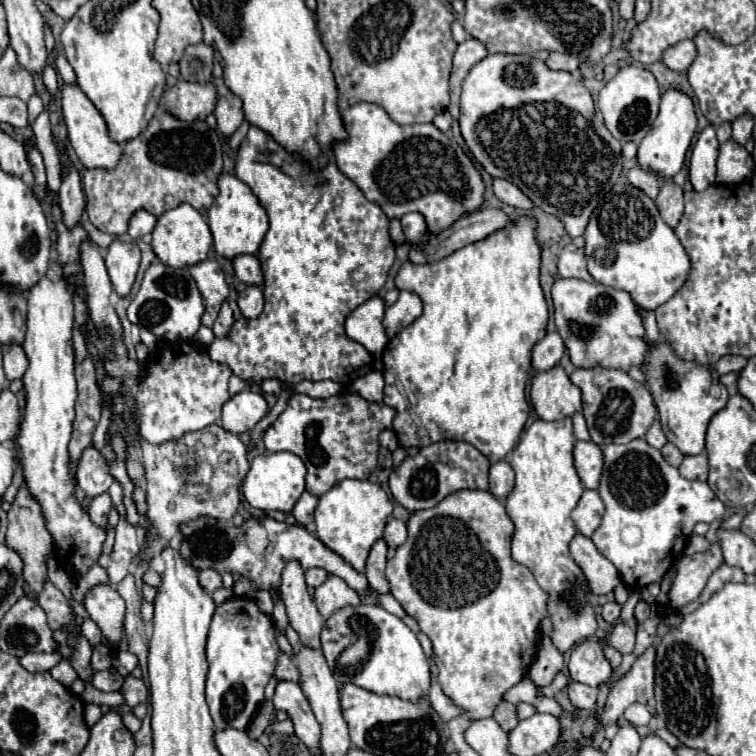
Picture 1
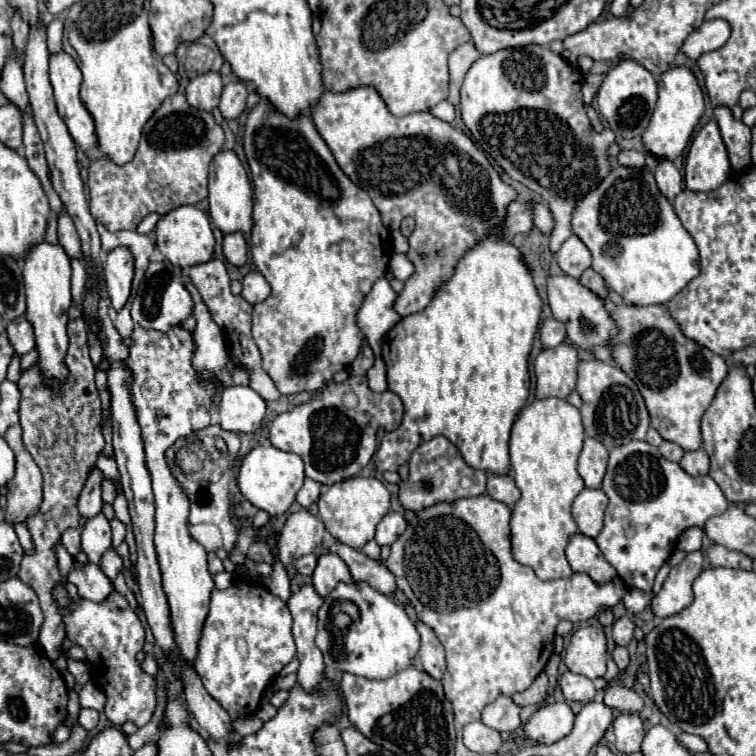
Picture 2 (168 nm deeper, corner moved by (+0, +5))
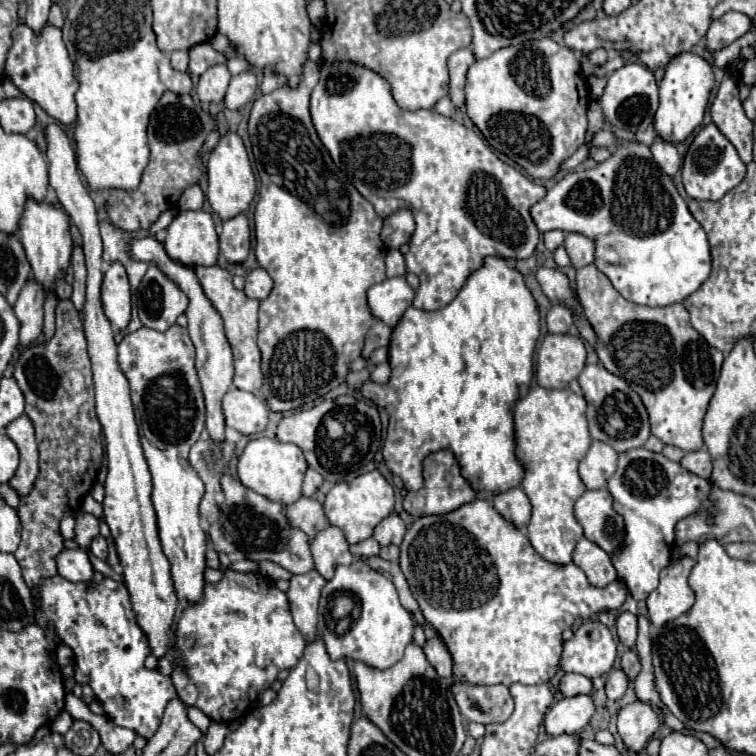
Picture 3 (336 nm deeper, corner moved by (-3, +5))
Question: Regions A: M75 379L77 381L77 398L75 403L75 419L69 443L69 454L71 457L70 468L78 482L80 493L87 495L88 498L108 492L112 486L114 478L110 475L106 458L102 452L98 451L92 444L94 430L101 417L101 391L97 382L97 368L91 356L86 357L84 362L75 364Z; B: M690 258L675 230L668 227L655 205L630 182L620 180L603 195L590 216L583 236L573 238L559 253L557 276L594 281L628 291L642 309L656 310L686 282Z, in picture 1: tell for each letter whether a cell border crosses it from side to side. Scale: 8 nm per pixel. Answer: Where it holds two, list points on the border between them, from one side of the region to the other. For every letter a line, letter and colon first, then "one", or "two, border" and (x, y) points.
A: two, border (90, 444), (81, 451), (74, 472)
B: two, border (583, 236), (586, 270), (593, 277)

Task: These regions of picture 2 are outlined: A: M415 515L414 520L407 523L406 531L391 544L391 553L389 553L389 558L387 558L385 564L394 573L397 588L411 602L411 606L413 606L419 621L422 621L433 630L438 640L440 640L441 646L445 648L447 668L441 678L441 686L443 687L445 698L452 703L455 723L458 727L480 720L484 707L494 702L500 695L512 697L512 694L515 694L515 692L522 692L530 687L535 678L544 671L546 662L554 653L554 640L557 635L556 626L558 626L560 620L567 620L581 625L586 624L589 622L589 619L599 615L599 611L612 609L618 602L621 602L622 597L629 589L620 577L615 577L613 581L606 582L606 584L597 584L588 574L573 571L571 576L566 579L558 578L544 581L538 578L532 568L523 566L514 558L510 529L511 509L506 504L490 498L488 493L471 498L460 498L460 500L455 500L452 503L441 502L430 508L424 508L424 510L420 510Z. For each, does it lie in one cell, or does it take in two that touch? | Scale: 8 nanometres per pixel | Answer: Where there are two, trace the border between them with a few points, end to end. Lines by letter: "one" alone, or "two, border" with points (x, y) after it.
A: one

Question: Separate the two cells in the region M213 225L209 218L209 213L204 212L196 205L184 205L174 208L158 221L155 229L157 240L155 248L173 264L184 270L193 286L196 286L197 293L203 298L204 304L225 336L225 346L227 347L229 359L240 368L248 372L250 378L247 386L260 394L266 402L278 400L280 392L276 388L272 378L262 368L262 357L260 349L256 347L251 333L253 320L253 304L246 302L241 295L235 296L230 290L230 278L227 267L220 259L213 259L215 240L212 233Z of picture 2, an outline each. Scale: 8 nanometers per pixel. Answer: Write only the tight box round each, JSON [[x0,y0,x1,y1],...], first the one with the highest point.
[[155,205,215,271],[185,259,280,402]]

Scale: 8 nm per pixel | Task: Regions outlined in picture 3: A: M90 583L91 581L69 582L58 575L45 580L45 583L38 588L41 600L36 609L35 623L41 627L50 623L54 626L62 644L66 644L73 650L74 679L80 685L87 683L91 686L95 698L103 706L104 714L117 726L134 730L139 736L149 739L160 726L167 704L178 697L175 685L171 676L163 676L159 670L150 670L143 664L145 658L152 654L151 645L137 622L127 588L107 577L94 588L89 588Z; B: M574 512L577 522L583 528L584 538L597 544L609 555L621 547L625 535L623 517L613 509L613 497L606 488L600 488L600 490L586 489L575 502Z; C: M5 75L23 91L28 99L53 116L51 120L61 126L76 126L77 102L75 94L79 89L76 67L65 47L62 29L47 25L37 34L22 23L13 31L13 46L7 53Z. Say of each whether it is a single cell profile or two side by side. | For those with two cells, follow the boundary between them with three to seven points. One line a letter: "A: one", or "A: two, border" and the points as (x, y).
A: one
B: one
C: one

